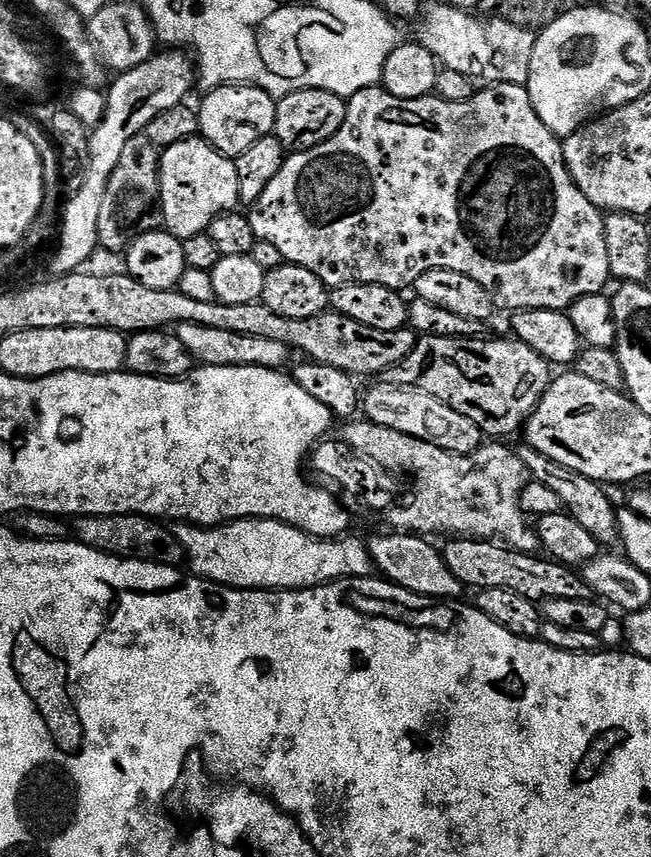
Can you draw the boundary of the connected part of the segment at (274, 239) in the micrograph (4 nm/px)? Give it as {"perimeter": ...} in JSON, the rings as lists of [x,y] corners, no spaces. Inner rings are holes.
{"perimeter":[[[326,144],[309,152],[291,153],[285,159],[282,170],[278,170],[274,182],[270,182],[270,186],[266,186],[262,198],[258,198],[258,202],[251,205],[250,211],[247,213],[257,241],[270,243],[282,254],[285,262],[302,266],[306,270],[310,270],[310,274],[318,274],[319,279],[324,277],[324,272],[328,272],[328,268],[324,268],[324,260],[320,260],[320,256],[324,256],[324,248],[328,248],[328,240],[324,240],[324,232],[328,232],[328,228],[324,228],[324,224],[320,224],[320,228],[316,228],[316,224],[312,224],[312,220],[308,220],[308,212],[304,212],[304,180],[308,180],[308,172],[312,172],[312,168],[316,168],[316,184],[320,184],[320,160],[324,160],[324,156],[328,156]]]}

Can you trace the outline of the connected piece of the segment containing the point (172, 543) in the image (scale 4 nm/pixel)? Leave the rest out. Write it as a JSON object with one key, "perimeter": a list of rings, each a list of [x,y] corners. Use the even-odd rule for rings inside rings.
{"perimeter":[[[78,516],[71,524],[76,531],[75,539],[87,548],[105,552],[107,556],[147,560],[149,564],[167,564],[170,568],[193,573],[191,552],[177,542],[175,533],[171,529],[166,530],[159,519],[147,516]]]}

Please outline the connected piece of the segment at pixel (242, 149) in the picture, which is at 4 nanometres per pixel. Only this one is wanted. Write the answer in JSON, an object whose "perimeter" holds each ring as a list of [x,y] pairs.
{"perimeter":[[[225,86],[219,89],[217,100],[212,100],[198,115],[202,121],[202,136],[223,156],[233,158],[252,152],[263,136],[273,131],[276,123],[276,105],[272,93],[251,86]]]}

